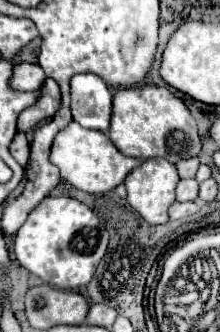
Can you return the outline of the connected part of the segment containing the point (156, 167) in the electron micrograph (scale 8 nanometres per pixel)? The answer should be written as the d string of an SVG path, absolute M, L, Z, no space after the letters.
M158 157L144 161L126 177L128 205L150 225L168 221L168 207L176 201L180 177L176 165Z

